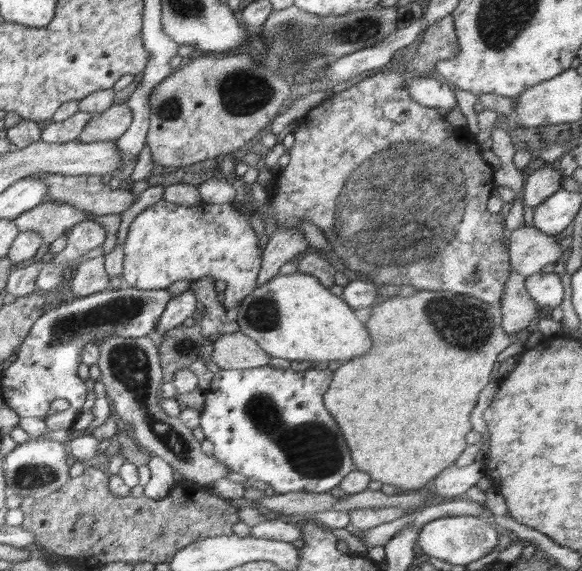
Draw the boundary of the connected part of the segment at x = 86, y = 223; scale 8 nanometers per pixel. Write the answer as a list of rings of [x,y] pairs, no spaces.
[[[86,219],[73,225],[64,249],[57,253],[52,262],[72,265],[91,249],[103,244],[107,229],[97,221]]]

